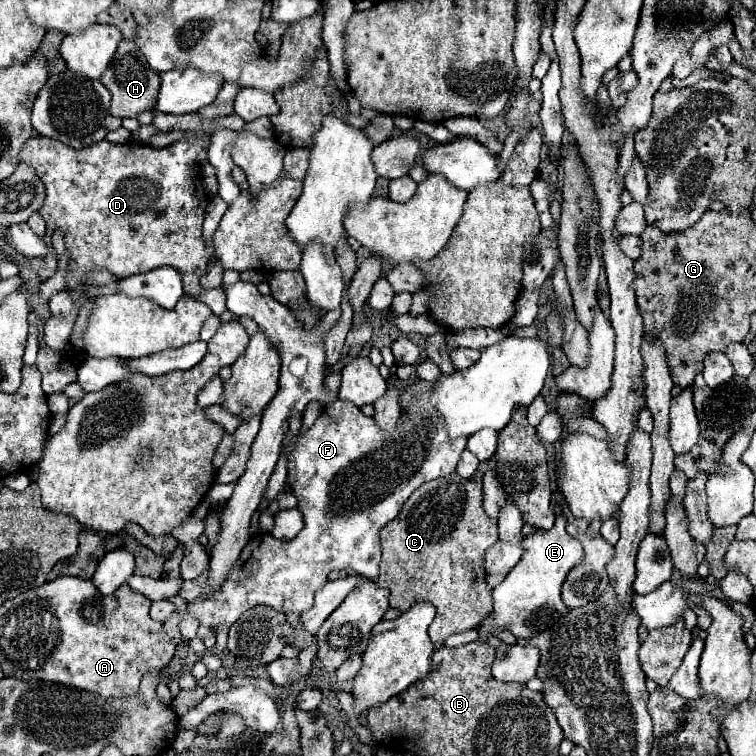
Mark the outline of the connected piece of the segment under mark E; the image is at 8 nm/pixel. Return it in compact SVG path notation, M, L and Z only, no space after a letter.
M557 514L551 530L535 530L523 540L523 558L507 574L507 578L493 588L493 624L485 626L481 634L491 634L493 630L507 628L517 638L533 638L551 624L557 624L569 608L561 600L561 586L571 568L583 562L585 552L579 540L571 538L565 530L565 516Z

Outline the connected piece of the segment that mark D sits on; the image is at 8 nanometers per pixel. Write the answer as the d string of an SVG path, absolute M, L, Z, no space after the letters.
M185 132L185 140L173 142L165 148L139 146L139 144L113 144L109 140L95 142L93 146L73 150L53 138L35 136L25 142L21 150L21 162L35 168L37 176L45 184L47 196L39 214L53 230L61 230L65 236L65 248L69 254L67 288L83 290L83 284L75 284L73 278L79 272L89 272L93 266L109 270L117 278L127 278L137 272L147 272L159 266L173 266L182 277L199 282L207 270L207 250L201 238L203 214L209 204L209 196L201 186L202 173L197 154L204 149L204 134Z

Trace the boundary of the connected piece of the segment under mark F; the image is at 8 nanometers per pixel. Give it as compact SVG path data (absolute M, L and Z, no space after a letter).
M337 398L335 402L323 406L323 412L307 432L295 436L285 434L283 450L287 452L289 464L287 480L293 494L299 498L297 508L305 516L303 530L297 534L297 538L289 541L280 541L270 533L260 537L258 534L254 535L249 542L256 542L255 539L258 538L259 544L247 544L241 550L239 560L229 570L225 582L211 594L205 594L205 598L197 598L197 602L187 602L187 612L197 618L201 626L209 626L213 632L217 632L221 624L231 626L243 612L259 604L271 606L277 612L285 614L303 614L311 608L313 594L327 582L331 570L353 570L367 576L369 580L375 580L381 560L381 528L393 518L397 518L403 502L411 496L413 490L417 490L429 480L455 472L459 456L467 444L467 438L447 438L447 430L443 428L443 424L439 420L433 420L429 414L419 412L417 408L401 414L393 432L381 432L390 430L396 422L397 420L383 422L377 426L375 420L365 416L357 406L353 406L353 402Z

